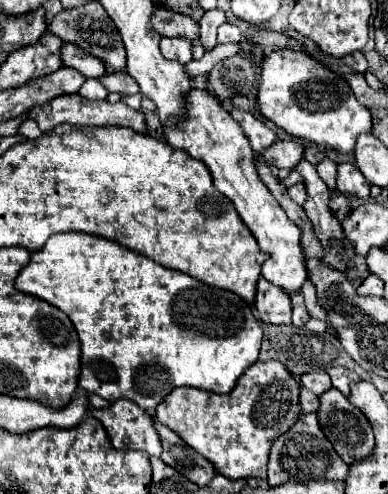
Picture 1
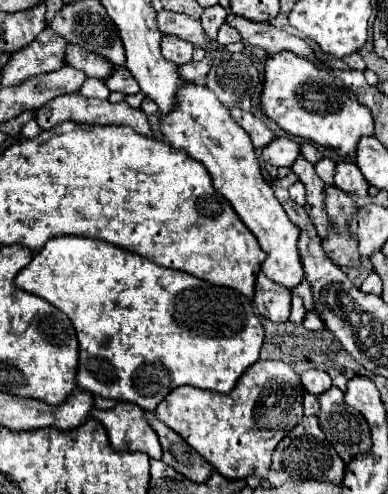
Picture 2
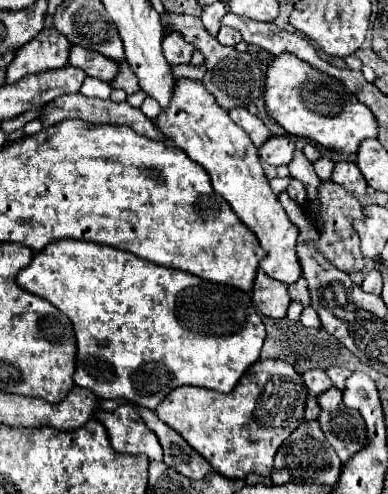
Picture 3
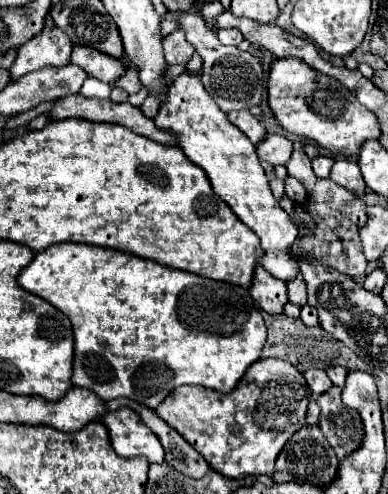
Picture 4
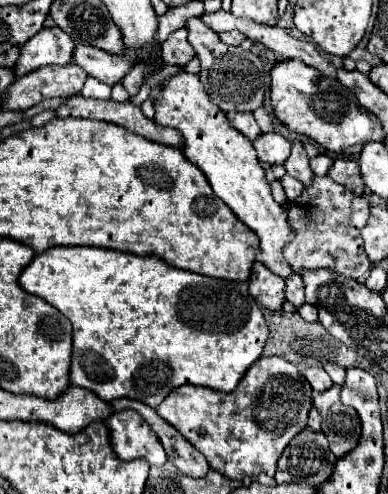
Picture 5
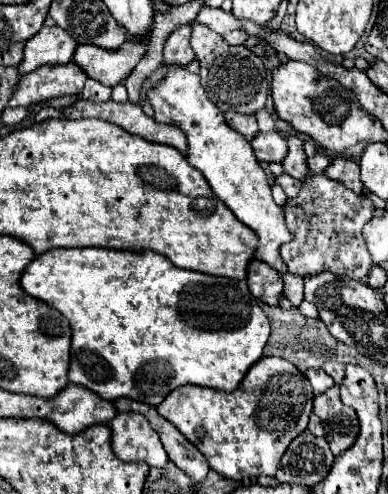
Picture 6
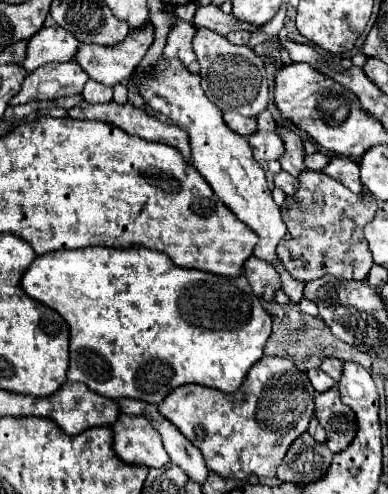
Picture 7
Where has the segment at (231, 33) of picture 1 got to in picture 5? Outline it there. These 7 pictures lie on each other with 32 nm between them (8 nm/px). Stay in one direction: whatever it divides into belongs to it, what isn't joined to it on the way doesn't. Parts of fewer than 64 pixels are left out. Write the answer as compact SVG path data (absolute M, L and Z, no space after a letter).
M238 30L220 32L218 36L220 36L220 40L222 40L224 44L230 44L230 46L240 46L240 44L242 44L242 40L244 40L244 34L240 34Z

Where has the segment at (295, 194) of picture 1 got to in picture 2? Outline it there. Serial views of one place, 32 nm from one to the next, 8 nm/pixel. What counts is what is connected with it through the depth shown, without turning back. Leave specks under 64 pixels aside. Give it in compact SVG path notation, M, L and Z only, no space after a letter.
M296 182L296 184L292 184L292 186L288 188L288 192L290 192L290 198L292 198L296 204L300 204L300 206L304 206L304 204L306 204L306 192L304 192L304 184Z

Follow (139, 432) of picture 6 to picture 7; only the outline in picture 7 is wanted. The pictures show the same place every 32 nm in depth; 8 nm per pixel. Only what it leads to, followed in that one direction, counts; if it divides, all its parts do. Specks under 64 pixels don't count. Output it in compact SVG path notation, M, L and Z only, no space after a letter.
M120 414L112 424L114 452L128 464L144 464L148 468L162 468L170 458L162 446L160 434L144 416Z

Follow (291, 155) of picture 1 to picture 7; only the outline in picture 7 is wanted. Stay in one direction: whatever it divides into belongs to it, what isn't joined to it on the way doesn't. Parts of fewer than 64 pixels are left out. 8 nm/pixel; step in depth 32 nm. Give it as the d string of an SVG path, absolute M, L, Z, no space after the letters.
M258 130L248 138L256 162L264 164L270 160L280 160L280 154L284 154L284 142L278 132L262 132Z

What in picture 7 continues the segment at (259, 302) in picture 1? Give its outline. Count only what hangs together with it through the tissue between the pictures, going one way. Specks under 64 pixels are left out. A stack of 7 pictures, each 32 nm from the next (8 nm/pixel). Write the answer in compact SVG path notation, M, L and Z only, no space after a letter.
M250 258L244 266L244 276L248 280L248 284L252 286L252 292L262 298L262 300L268 300L272 302L274 296L276 296L276 290L280 290L282 282L280 282L280 276L276 272L276 268L264 260L258 260L258 258Z

